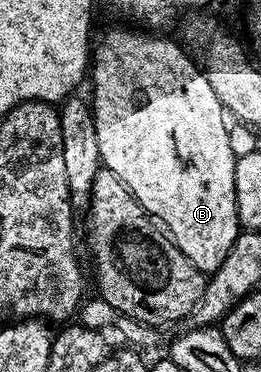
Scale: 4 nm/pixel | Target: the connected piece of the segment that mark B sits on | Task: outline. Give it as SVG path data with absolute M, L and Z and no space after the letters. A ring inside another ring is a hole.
M111 28L98 40L93 48L93 67L89 72L89 80L95 83L95 100L93 99L93 111L95 114L95 125L97 126L97 150L102 167L108 168L137 198L137 202L147 212L148 216L154 218L165 229L171 241L205 274L214 274L225 262L225 254L233 250L233 242L239 237L241 225L237 214L237 198L235 197L235 157L231 148L231 132L227 128L228 117L225 115L223 104L213 94L213 86L209 86L209 78L203 73L202 68L189 55L188 49L178 39L170 40L163 34L152 34L147 30L135 30L130 32L127 28Z

